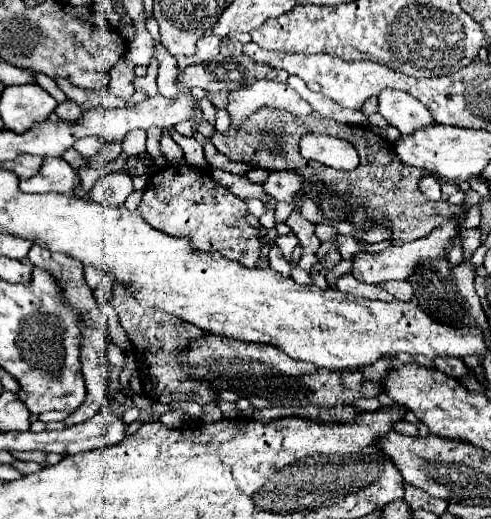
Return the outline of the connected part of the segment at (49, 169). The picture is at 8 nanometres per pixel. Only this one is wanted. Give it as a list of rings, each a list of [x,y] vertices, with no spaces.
[[[45,158],[45,164],[41,168],[41,172],[29,180],[21,180],[21,190],[23,192],[59,192],[59,194],[67,194],[71,192],[75,186],[81,184],[79,178],[79,170],[89,168],[91,160],[89,158],[81,158],[81,164],[71,172],[71,164],[65,162],[63,158]]]

